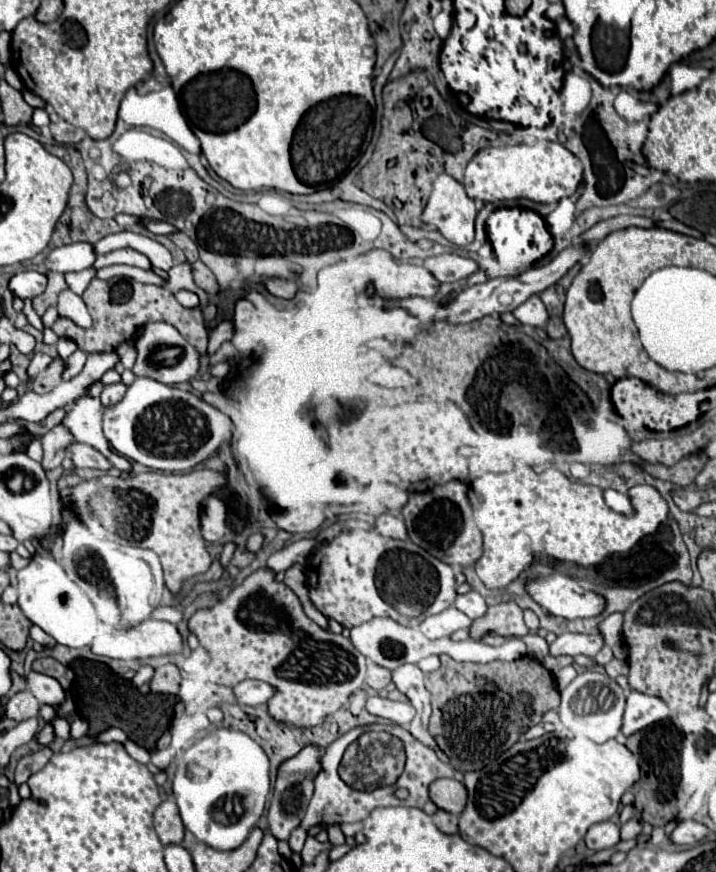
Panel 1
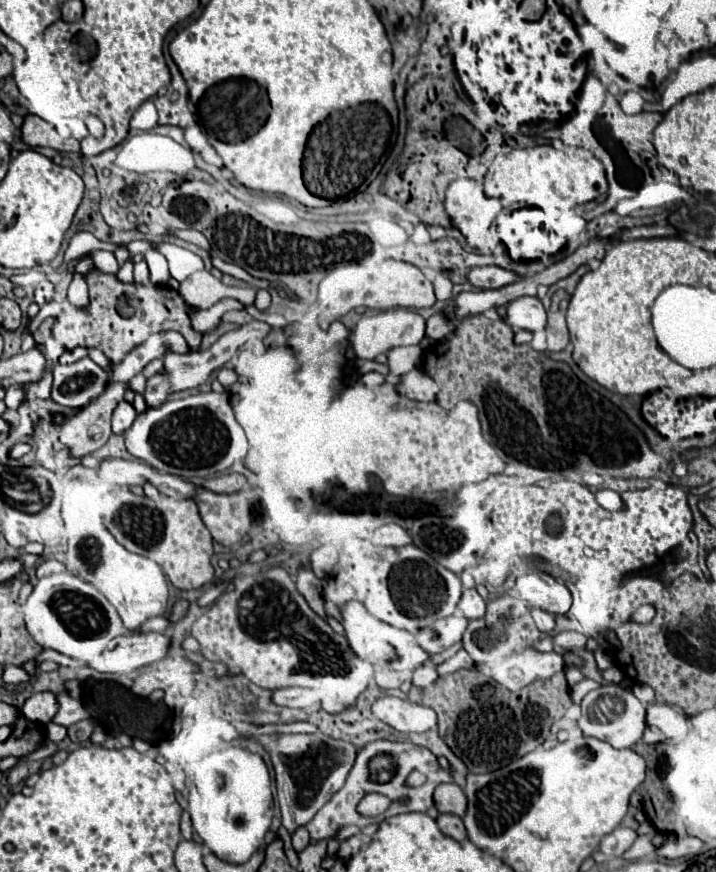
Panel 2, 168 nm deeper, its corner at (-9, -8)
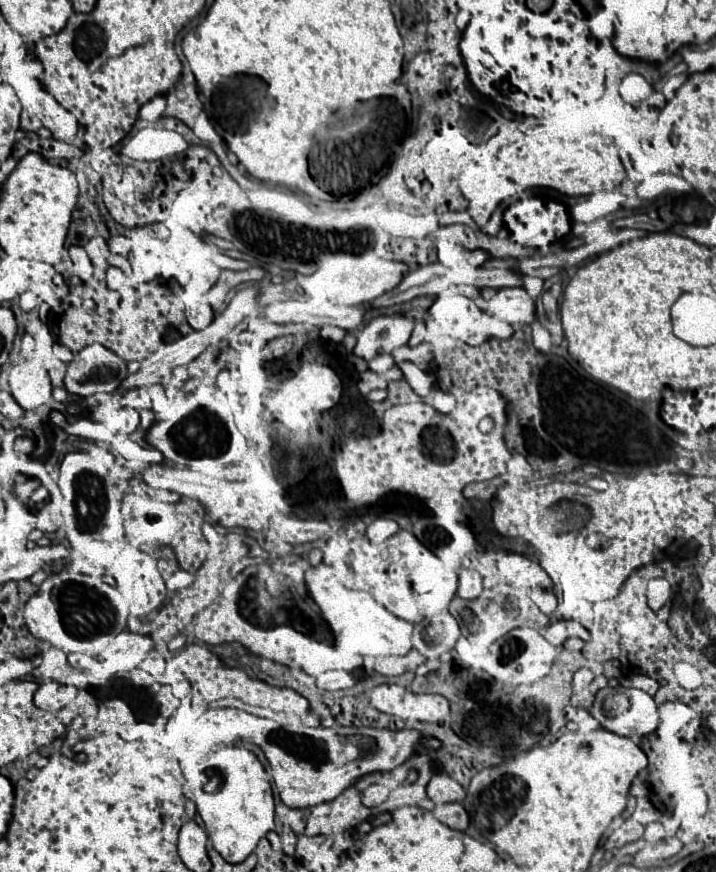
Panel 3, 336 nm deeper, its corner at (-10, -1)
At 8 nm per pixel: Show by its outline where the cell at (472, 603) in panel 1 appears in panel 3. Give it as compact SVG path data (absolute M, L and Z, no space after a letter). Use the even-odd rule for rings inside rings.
M463 569L463 573L459 575L459 591L457 595L461 599L477 599L483 591L483 581L481 575L475 569Z

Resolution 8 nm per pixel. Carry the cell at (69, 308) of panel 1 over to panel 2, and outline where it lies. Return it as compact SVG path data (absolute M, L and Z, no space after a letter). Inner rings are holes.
M74 274L74 280L68 288L68 300L76 308L88 306L88 286L86 286L86 278L82 274Z

